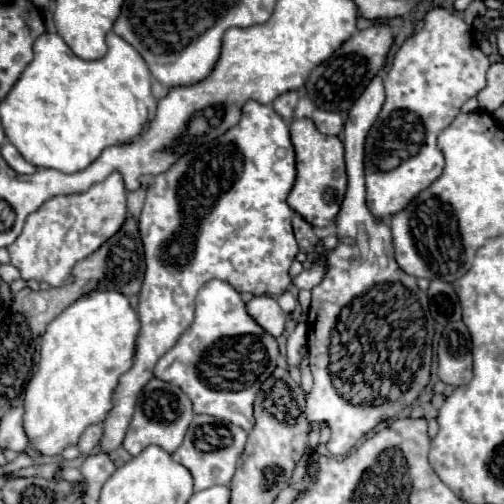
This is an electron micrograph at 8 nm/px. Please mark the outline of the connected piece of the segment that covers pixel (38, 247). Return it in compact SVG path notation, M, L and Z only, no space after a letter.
M112 172L106 180L92 184L86 192L54 196L34 210L14 240L8 246L10 262L20 270L24 280L48 282L50 286L62 286L70 282L70 268L96 252L108 238L112 238L126 222L126 186L120 172Z

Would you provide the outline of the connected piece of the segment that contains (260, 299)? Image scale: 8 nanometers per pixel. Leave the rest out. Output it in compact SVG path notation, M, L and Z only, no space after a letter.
M254 296L248 302L248 312L250 316L254 316L254 320L266 328L266 332L270 332L272 336L280 336L284 332L286 326L286 314L282 312L280 304L276 302L276 298L272 296Z

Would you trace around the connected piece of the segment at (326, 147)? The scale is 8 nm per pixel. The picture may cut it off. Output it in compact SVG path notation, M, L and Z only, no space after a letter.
M310 118L292 120L290 136L296 150L298 176L288 196L288 204L294 212L310 220L314 226L330 226L338 214L338 208L346 194L346 168L344 168L344 146L338 136L326 136L318 132Z

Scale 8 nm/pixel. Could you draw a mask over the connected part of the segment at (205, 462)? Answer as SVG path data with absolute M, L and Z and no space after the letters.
M224 422L224 426L228 426L228 430L232 434L232 444L228 448L214 450L214 452L202 452L194 446L194 430L190 430L186 434L182 446L172 454L174 460L178 460L186 468L190 468L190 472L194 476L196 492L216 486L216 484L228 484L234 476L236 462L238 462L240 454L244 452L248 434L230 422Z

